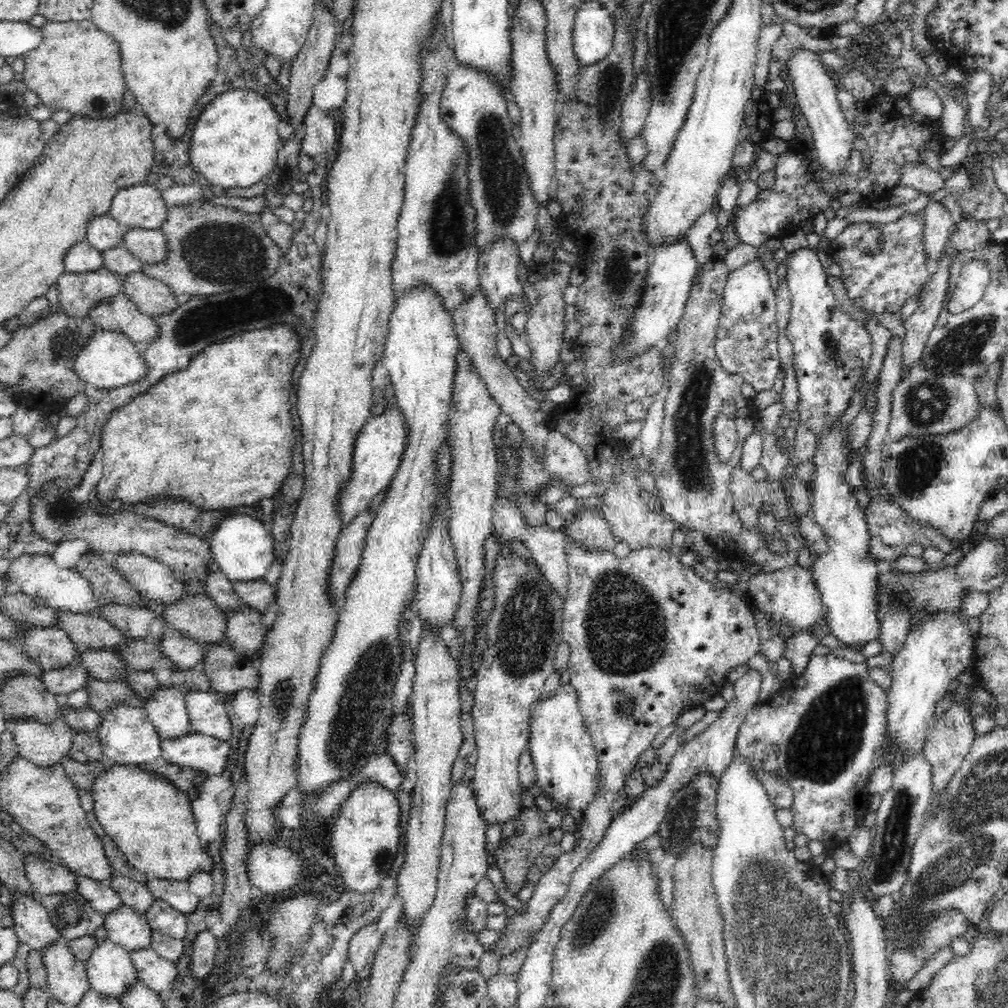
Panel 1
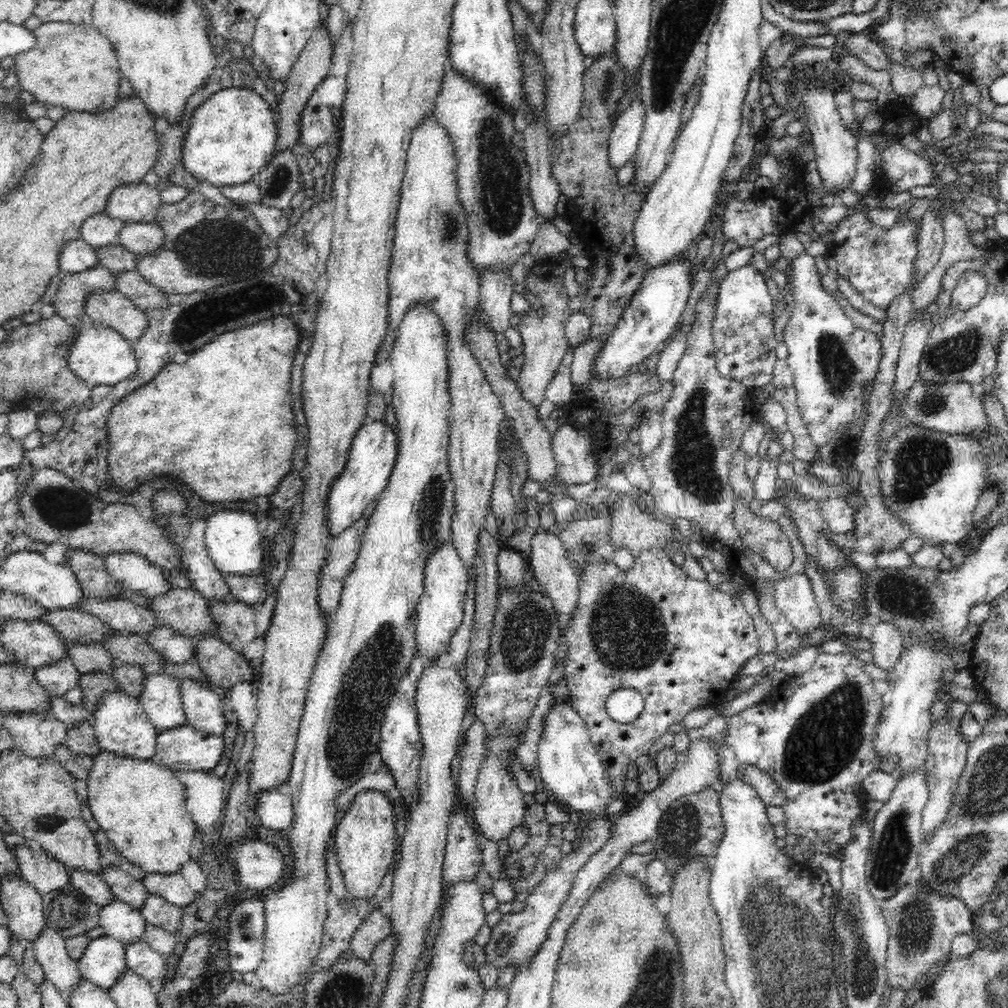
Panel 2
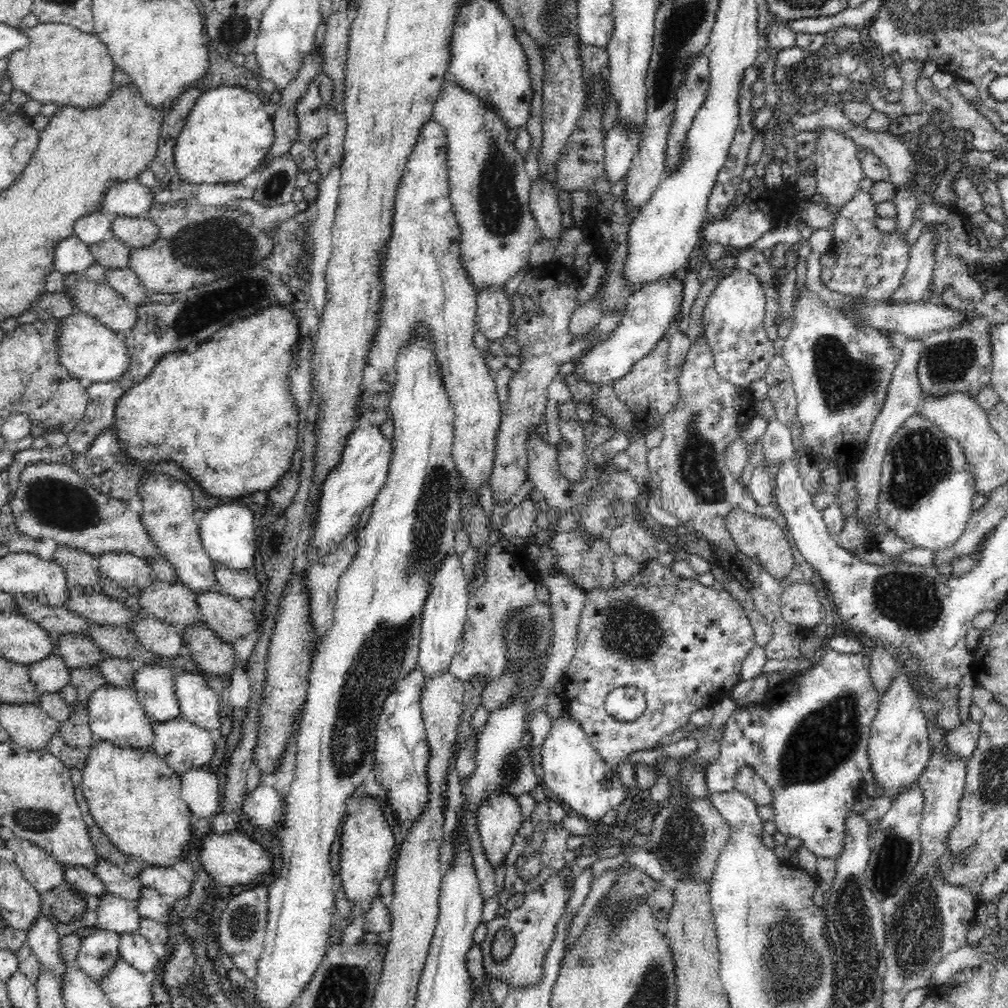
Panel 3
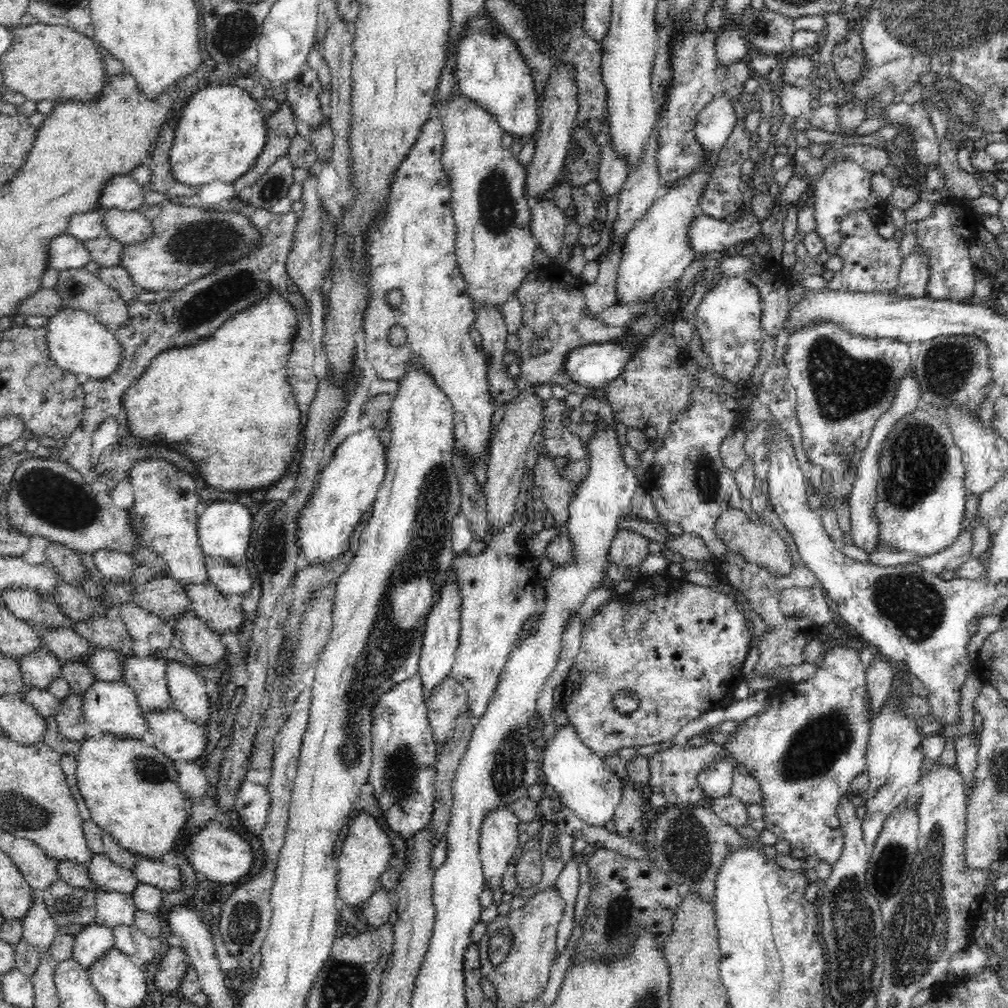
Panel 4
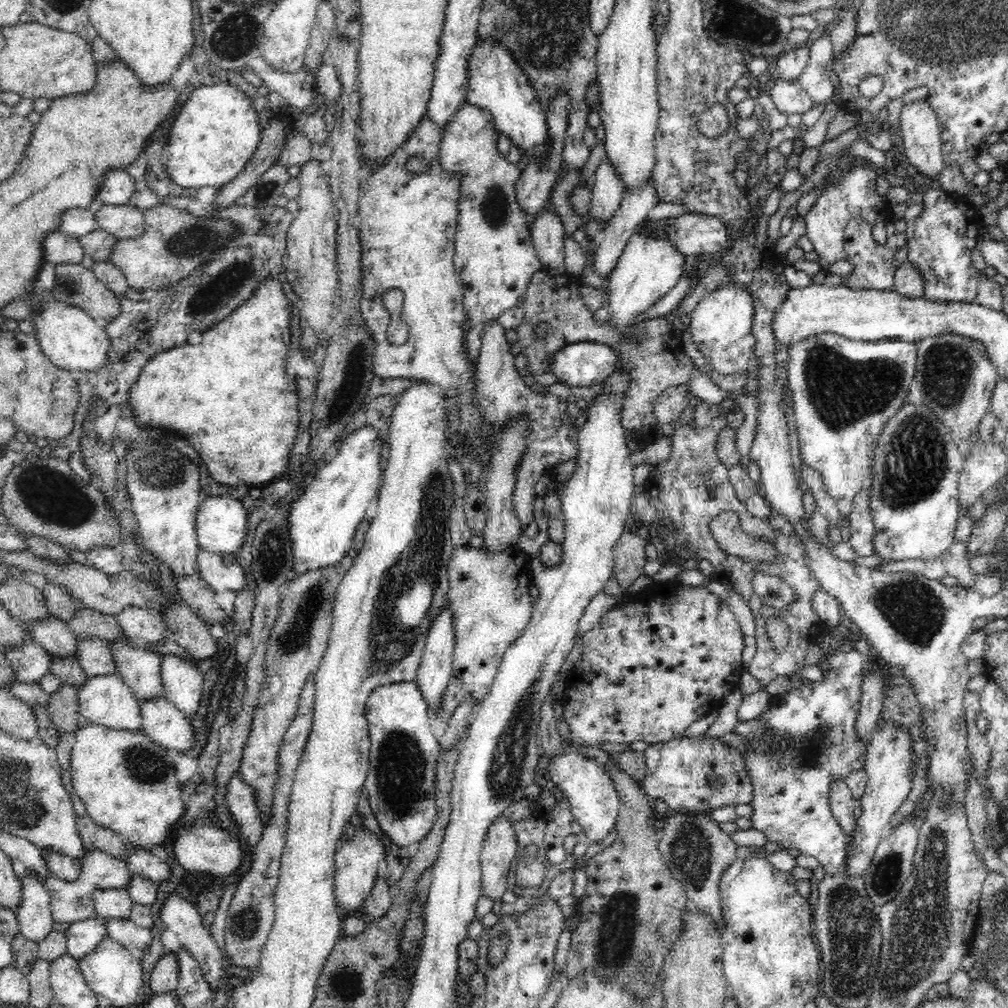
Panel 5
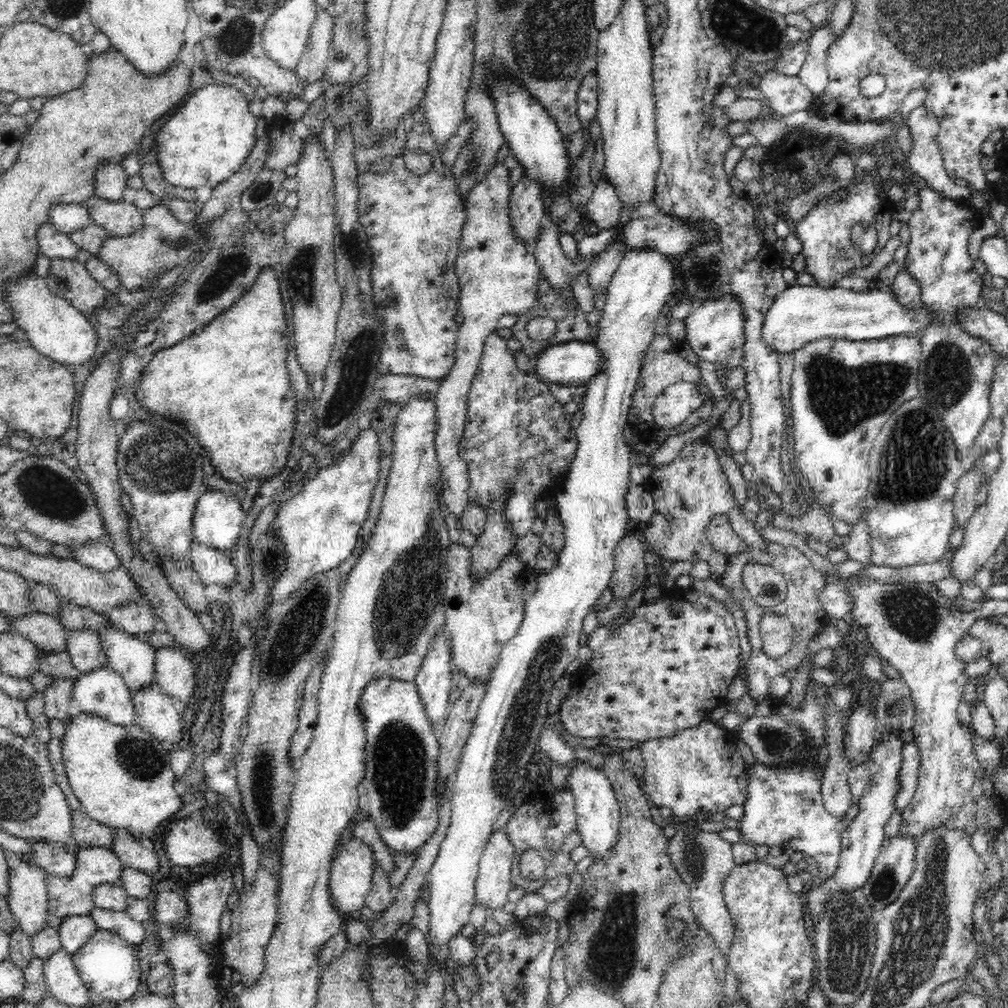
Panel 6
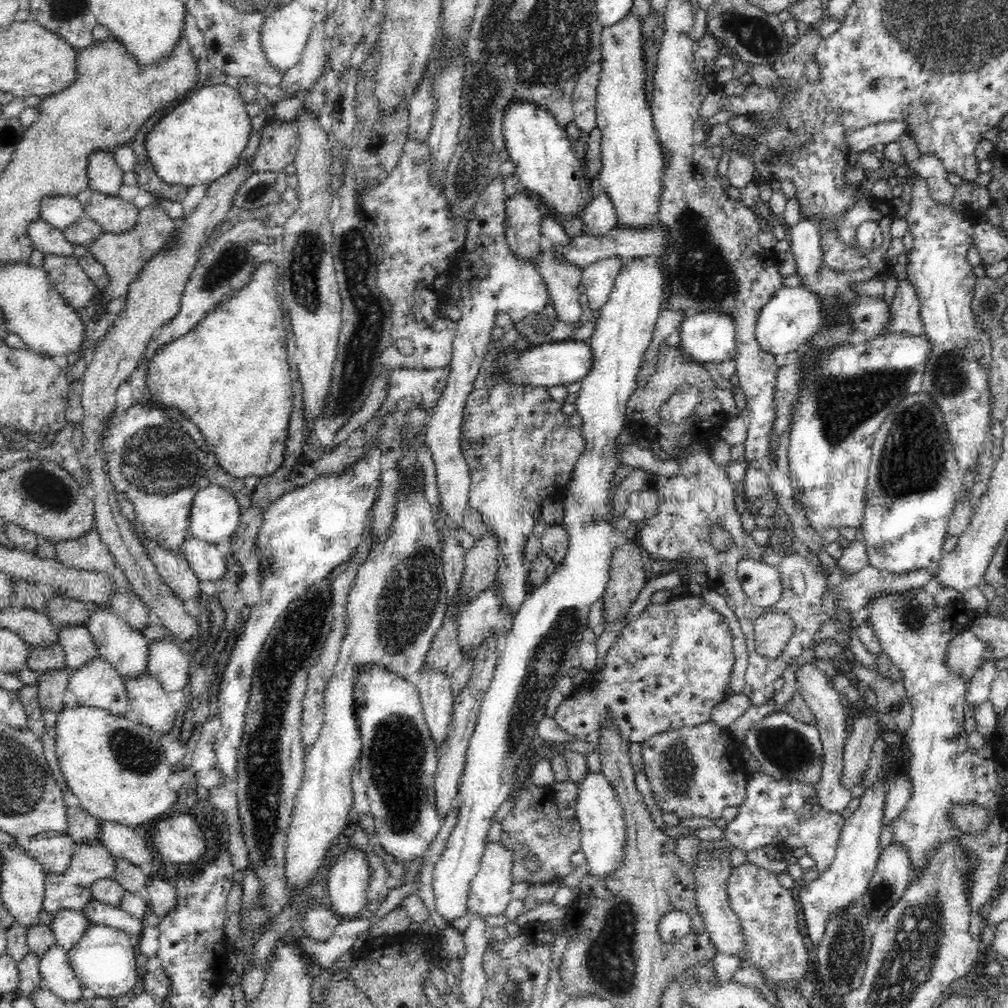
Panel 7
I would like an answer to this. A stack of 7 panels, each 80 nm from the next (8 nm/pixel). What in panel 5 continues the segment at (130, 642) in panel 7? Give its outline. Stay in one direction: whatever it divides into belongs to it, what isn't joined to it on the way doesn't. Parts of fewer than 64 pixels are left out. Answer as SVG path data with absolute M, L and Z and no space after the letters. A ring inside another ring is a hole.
M126 639L107 644L116 665L116 674L133 690L136 699L145 701L163 696L161 656L150 648L140 648Z

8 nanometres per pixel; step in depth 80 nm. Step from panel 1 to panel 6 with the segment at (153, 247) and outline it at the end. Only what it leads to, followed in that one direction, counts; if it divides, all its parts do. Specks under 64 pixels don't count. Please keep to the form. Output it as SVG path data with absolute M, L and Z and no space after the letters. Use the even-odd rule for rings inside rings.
M94 196L86 204L91 222L106 229L112 237L125 237L135 233L143 223L143 211L134 203L112 202Z

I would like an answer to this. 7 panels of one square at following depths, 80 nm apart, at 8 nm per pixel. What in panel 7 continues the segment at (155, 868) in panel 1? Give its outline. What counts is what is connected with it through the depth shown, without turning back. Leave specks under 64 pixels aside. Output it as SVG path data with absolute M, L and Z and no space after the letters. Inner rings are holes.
M64 706L57 714L57 720L56 755L60 771L66 779L68 790L80 801L79 807L90 816L130 828L144 828L154 824L160 816L177 805L178 794L167 786L168 777L174 768L166 759L159 734L135 720L114 716L114 713L104 709L80 706L72 710Z

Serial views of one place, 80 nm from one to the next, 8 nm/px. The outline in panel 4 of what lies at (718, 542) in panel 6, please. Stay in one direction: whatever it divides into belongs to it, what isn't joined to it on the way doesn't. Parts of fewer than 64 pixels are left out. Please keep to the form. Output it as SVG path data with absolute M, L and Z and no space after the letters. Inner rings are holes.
M728 509L721 512L717 521L718 536L724 539L729 550L742 555L748 562L760 564L761 567L772 564L774 576L786 576L791 571L792 561L789 548L780 534L776 534L776 540L768 540L770 534L764 530L766 526L756 526L758 523L750 520L740 509Z

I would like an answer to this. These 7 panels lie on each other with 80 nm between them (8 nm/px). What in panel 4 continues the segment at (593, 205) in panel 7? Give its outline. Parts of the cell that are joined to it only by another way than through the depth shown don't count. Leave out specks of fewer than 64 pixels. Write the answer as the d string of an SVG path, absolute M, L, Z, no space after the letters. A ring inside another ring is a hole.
M608 141L602 149L602 162L599 162L597 174L597 182L602 192L600 198L607 202L610 196L619 194L628 175L627 160L620 158L613 149L613 144Z

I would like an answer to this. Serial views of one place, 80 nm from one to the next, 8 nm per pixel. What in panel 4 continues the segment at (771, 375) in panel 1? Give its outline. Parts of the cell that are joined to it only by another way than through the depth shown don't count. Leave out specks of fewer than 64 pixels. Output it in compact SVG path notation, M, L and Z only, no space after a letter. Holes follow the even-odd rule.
M735 275L723 279L716 287L712 287L702 298L700 305L696 308L695 321L690 324L696 328L702 342L702 350L709 354L715 372L724 380L730 382L747 383L752 377L752 370L760 358L762 348L762 305L760 293L746 276Z

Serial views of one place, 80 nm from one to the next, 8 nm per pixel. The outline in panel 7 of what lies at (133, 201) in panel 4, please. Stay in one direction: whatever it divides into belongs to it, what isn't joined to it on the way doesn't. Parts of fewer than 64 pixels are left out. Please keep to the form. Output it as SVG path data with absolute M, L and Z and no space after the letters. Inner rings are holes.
M96 152L90 156L89 164L89 188L106 196L116 197L122 184L125 173L114 160L114 154L108 152Z

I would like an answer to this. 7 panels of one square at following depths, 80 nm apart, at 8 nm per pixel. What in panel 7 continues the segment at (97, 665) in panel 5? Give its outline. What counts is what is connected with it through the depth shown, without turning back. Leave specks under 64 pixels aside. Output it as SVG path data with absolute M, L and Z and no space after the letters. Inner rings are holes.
M64 625L57 630L57 643L62 646L65 656L65 669L68 674L74 674L76 670L91 663L91 660L99 656L97 644L94 642L90 631L85 626Z

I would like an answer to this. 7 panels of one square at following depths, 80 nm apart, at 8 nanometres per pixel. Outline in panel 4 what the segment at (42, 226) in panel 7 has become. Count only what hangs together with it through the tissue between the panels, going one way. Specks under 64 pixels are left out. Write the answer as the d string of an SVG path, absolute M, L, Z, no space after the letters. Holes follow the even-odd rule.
M61 234L50 242L49 267L60 270L85 268L92 258L83 242L68 234Z

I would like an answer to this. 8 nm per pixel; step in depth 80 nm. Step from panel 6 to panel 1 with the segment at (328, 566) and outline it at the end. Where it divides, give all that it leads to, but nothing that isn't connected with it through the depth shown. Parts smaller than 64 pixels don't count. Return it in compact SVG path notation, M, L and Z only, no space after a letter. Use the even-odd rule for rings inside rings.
M392 404L390 408L392 410L386 410L382 414L371 414L354 443L352 480L344 486L342 494L338 494L340 495L340 511L342 511L342 519L345 520L345 526L360 511L366 510L370 505L370 500L376 494L380 494L384 488L389 486L401 465L402 457L405 454L405 446L408 444L408 419L405 418L400 405Z

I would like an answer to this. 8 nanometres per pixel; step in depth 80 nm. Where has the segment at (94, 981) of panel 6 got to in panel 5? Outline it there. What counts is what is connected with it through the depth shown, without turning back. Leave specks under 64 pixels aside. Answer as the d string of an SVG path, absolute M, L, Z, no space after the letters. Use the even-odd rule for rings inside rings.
M106 936L98 944L94 952L88 954L86 958L78 960L78 966L85 977L86 984L90 990L96 992L98 996L106 996L112 1000L116 1006L130 1006L136 1002L140 990L142 990L142 965L136 961L130 951L120 944L120 942Z

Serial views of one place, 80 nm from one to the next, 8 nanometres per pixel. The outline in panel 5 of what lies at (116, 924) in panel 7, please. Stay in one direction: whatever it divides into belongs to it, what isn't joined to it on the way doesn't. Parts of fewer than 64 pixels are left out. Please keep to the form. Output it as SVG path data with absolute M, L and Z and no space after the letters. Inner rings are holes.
M105 918L104 924L108 936L124 945L124 947L130 951L132 957L134 957L136 961L140 961L142 953L152 942L150 929L136 925L136 923L132 922L129 918Z

